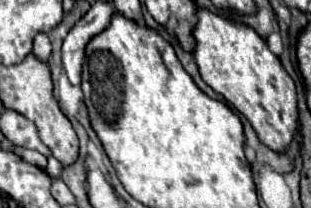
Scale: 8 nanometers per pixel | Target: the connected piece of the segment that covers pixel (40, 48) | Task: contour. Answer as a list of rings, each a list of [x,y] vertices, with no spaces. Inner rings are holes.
[[[38,33],[38,37],[34,37],[34,55],[42,61],[48,61],[50,57],[50,41],[46,33]]]

